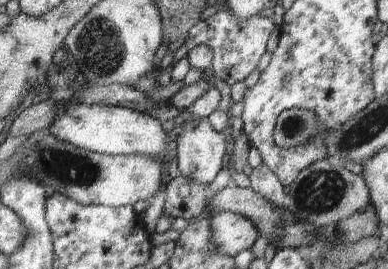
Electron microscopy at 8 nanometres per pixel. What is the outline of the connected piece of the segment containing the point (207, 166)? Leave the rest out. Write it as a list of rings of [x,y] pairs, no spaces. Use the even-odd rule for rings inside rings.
[[[197,114],[188,115],[183,122],[182,132],[176,138],[176,156],[181,175],[209,186],[222,169],[225,153],[230,151],[229,140],[228,135],[215,131],[209,125],[208,118],[199,117]]]

